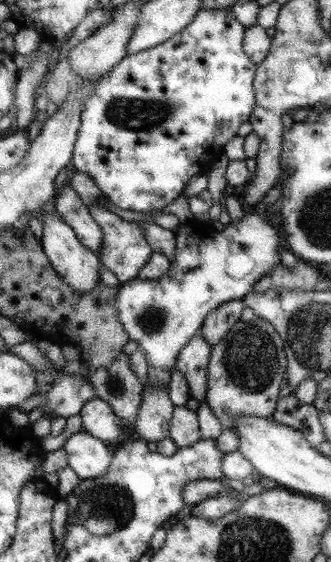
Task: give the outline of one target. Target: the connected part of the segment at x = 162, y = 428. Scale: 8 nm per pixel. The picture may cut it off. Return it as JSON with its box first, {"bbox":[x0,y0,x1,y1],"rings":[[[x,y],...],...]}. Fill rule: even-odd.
{"bbox":[137,386,175,443],"rings":[[[149,386],[143,389],[143,402],[137,412],[137,438],[157,443],[169,436],[169,426],[175,406],[169,399],[168,386]]]}

